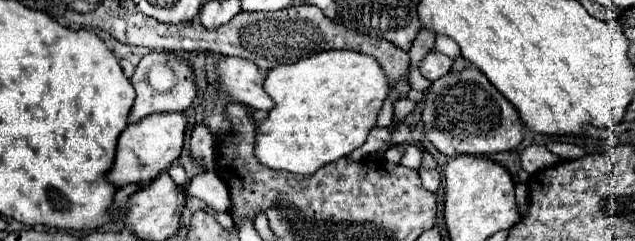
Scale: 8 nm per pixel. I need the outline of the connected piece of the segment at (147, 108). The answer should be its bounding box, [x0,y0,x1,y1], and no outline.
[130,51,196,123]

